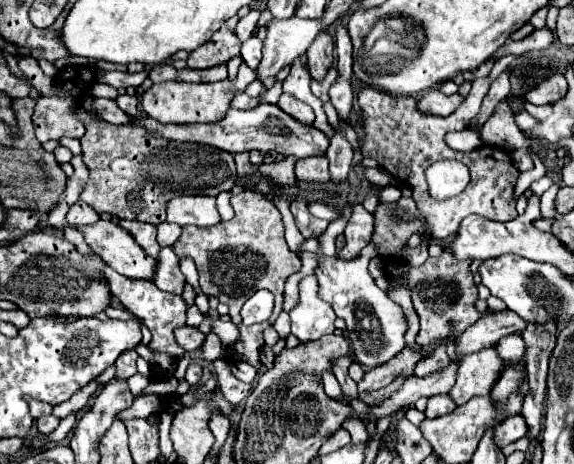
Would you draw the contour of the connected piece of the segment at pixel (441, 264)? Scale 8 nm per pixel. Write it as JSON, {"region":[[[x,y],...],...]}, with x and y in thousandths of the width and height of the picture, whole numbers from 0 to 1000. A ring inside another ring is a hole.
{"region":[[[770,539],[763,556],[746,556],[728,578],[686,552],[669,556],[669,586],[679,621],[704,612],[718,629],[721,668],[732,681],[732,716],[725,724],[728,746],[753,746],[784,724],[798,728],[819,698],[829,698],[843,681],[826,659],[826,651],[833,647],[833,625],[822,603],[819,569],[819,560],[791,560],[791,552],[784,552],[784,543],[777,539]]]}

